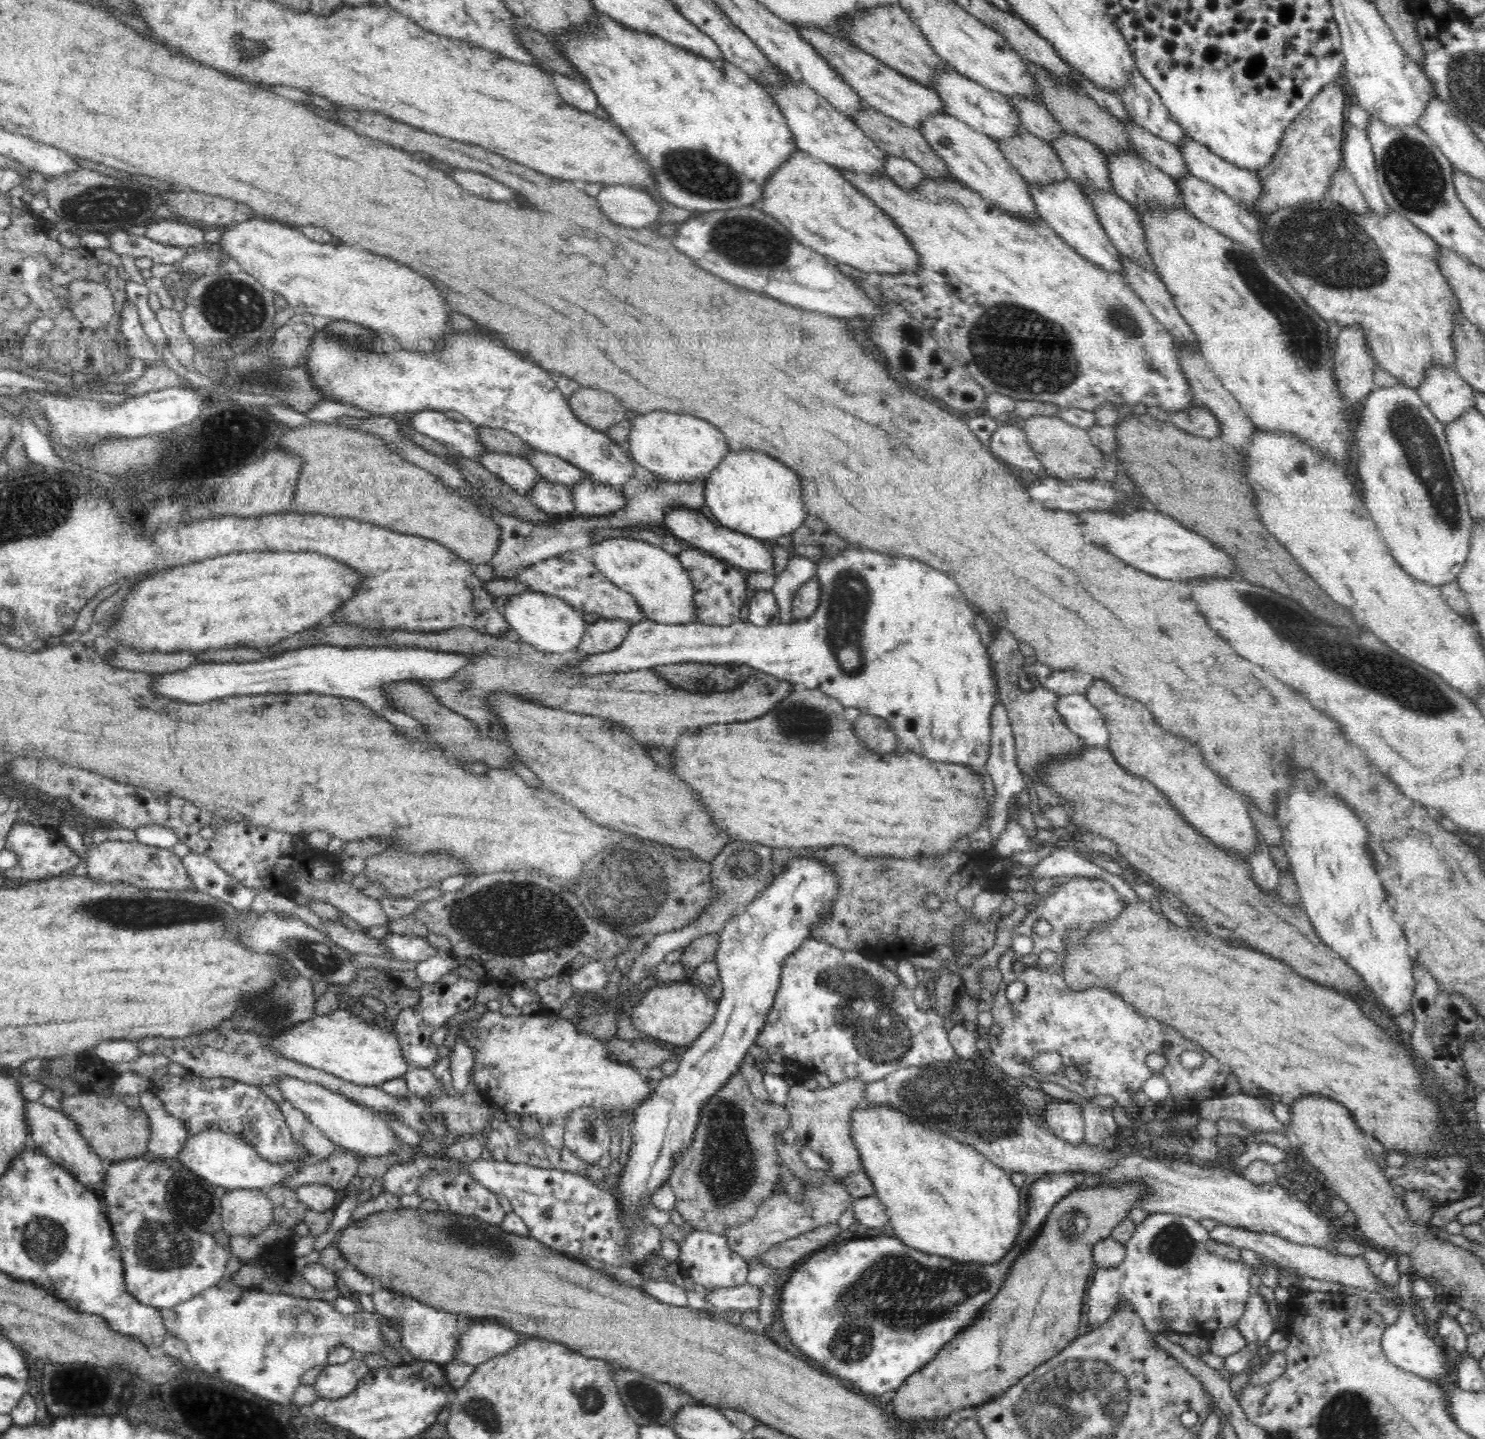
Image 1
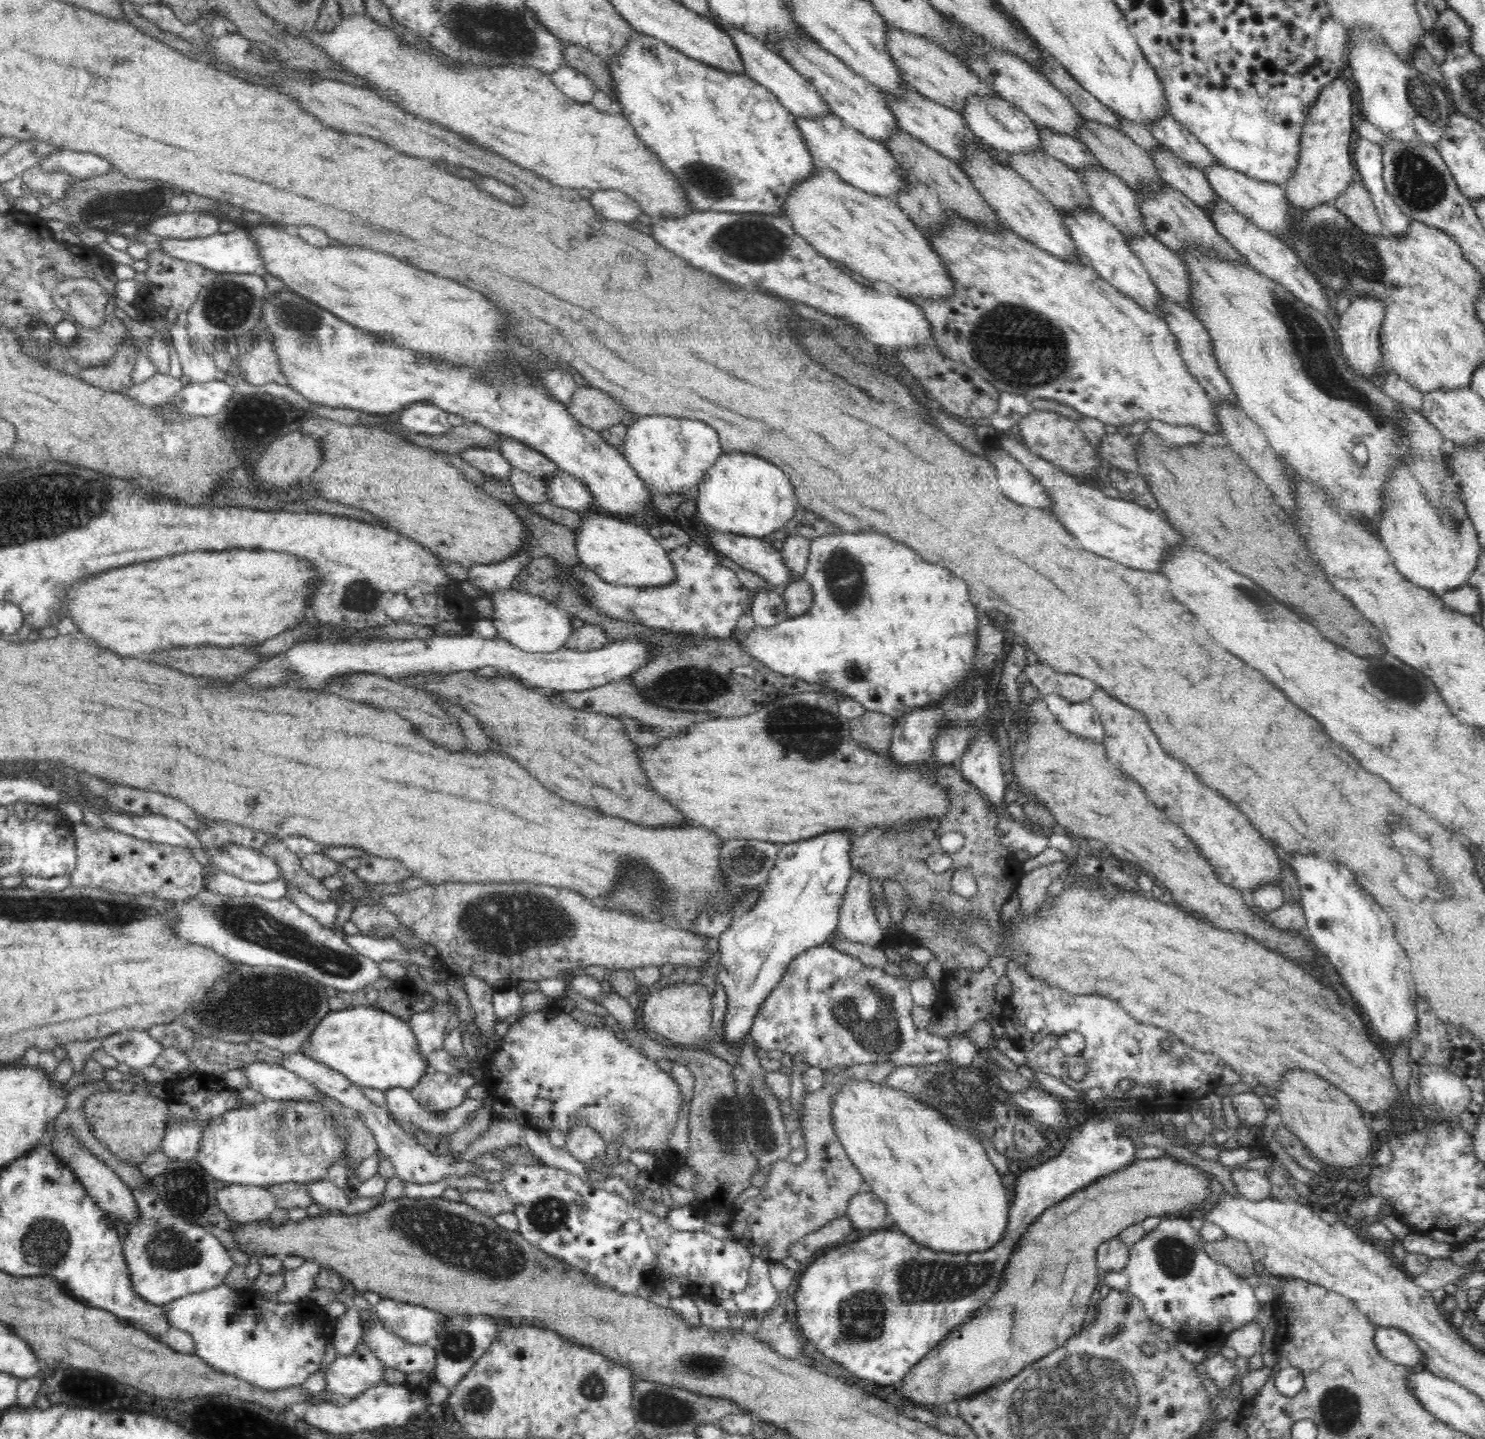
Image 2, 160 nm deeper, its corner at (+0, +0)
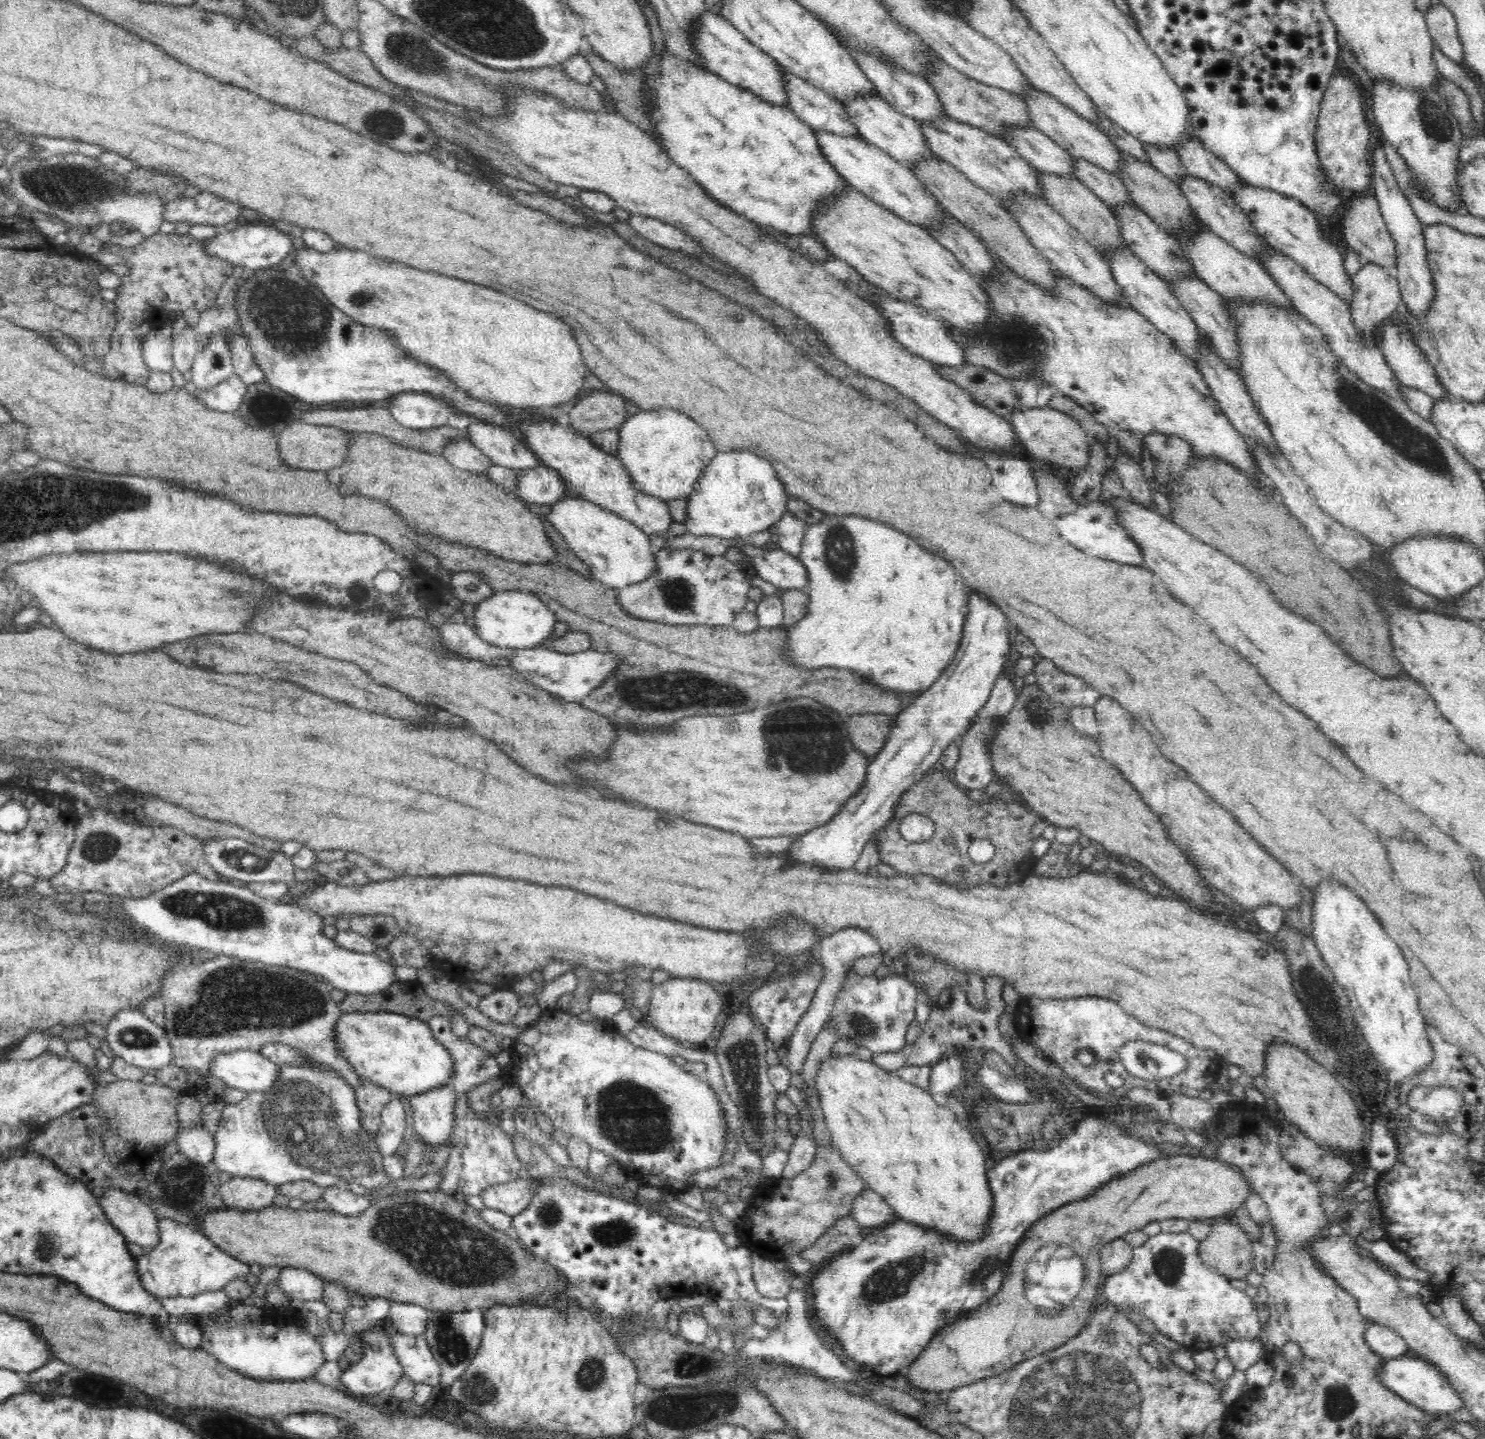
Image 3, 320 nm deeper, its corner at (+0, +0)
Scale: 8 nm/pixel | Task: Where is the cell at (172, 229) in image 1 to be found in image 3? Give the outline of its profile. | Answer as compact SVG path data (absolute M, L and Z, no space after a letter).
M199 192L195 198L179 196L168 202L165 221L181 230L201 224L222 231L229 222L242 218L242 210L241 205L227 202L214 193Z

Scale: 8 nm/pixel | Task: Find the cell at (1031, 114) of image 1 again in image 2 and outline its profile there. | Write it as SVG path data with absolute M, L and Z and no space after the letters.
M1037 126L1038 135L1042 139L1042 150L1048 155L1065 162L1077 172L1084 168L1098 168L1099 160L1086 148L1086 145L1078 138L1072 138L1068 134L1052 132L1045 126Z

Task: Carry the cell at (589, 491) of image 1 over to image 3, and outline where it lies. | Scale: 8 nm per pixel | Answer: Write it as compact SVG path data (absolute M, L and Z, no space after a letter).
M542 464L533 469L522 469L514 493L523 502L552 505L566 496L565 480L557 470Z

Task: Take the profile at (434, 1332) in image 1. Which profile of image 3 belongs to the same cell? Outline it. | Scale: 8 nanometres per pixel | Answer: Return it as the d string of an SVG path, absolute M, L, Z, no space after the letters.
M393 1301L388 1316L394 1332L416 1336L423 1334L429 1317L430 1312L418 1304Z

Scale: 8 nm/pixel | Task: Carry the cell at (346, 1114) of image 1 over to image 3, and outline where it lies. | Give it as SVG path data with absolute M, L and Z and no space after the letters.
M231 1050L213 1058L208 1074L219 1083L253 1093L268 1090L277 1081L279 1072L280 1065L260 1051Z

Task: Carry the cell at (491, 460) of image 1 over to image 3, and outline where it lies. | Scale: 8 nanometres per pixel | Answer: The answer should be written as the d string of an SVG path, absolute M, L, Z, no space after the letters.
M467 438L452 439L443 449L441 455L456 468L484 473L493 462Z

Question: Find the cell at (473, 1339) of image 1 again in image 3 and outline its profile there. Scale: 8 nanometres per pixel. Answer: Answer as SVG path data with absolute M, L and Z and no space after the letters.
M470 1310L470 1312L444 1312L432 1311L426 1323L423 1335L427 1340L431 1353L440 1365L440 1384L448 1386L457 1378L460 1378L466 1368L471 1364L471 1360L476 1356L481 1343L483 1333L482 1310Z

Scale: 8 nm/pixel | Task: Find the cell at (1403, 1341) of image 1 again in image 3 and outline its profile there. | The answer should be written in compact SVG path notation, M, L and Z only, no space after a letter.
M1368 1322L1364 1338L1365 1343L1384 1359L1412 1354L1402 1336L1387 1326Z

